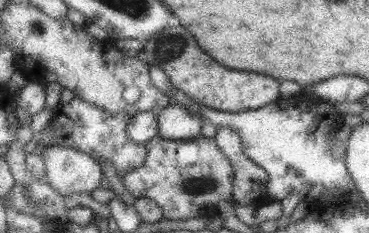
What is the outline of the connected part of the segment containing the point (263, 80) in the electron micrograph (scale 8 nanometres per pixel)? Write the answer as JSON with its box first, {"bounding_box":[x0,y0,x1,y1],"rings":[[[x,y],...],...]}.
{"bounding_box":[142,25,280,113],"rings":[[[180,25],[178,27],[166,27],[158,35],[152,35],[152,37],[143,40],[142,52],[146,55],[147,65],[158,66],[167,75],[171,85],[180,89],[196,105],[204,105],[218,112],[237,113],[256,110],[258,107],[263,107],[274,100],[280,99],[276,79],[266,77],[266,75],[256,75],[256,73],[250,73],[250,71],[236,71],[228,69],[228,67],[222,67],[214,59],[204,55],[204,51],[200,51],[200,47],[192,39],[192,35],[188,35],[188,31],[184,31],[184,27],[180,27]]]}

